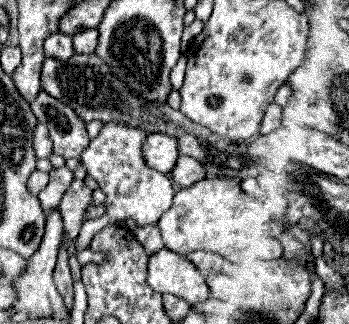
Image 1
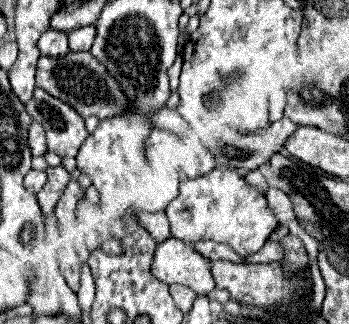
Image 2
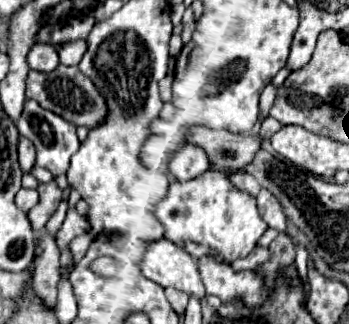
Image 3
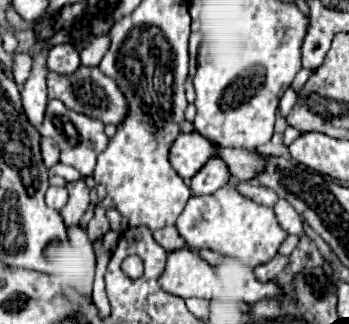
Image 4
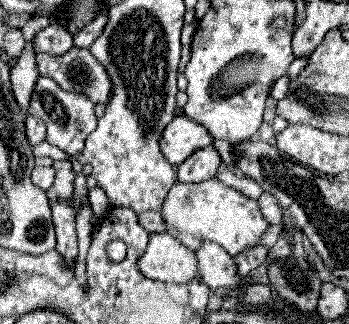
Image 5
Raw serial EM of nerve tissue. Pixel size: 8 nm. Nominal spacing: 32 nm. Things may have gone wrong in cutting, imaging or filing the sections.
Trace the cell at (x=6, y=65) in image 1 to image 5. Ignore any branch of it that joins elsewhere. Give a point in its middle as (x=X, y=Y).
(x=15, y=43)

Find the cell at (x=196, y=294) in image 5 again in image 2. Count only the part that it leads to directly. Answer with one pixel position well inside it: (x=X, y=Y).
(x=200, y=322)

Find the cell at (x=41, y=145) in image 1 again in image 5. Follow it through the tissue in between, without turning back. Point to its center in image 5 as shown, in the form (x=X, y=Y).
(x=35, y=130)

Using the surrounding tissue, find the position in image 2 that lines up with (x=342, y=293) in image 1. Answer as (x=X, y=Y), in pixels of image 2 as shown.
(x=346, y=295)

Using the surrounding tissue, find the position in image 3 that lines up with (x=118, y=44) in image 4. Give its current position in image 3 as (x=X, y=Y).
(x=97, y=47)

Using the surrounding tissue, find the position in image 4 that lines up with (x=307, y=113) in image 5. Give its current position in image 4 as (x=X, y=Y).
(x=317, y=119)

